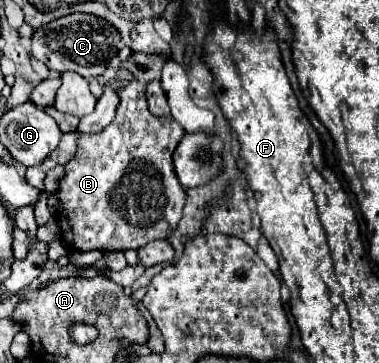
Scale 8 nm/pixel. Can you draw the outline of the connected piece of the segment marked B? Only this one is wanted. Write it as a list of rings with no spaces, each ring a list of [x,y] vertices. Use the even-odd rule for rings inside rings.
[[[132,79],[126,87],[122,87],[122,85],[116,83],[116,81],[110,81],[108,85],[110,85],[110,87],[118,93],[118,97],[120,97],[120,103],[118,103],[114,121],[112,121],[102,133],[90,135],[90,137],[86,135],[84,139],[80,139],[78,151],[76,151],[74,159],[64,165],[64,177],[58,181],[58,189],[54,191],[54,197],[56,197],[58,203],[60,203],[60,209],[58,209],[58,211],[60,211],[60,215],[64,217],[64,219],[60,221],[60,237],[62,237],[62,241],[64,241],[70,249],[76,249],[76,251],[94,251],[94,249],[98,249],[98,251],[102,251],[102,253],[108,253],[108,251],[126,251],[126,249],[138,249],[138,247],[142,247],[142,245],[146,245],[146,243],[152,243],[152,241],[156,241],[156,239],[166,239],[168,233],[176,229],[176,225],[178,225],[178,221],[180,221],[180,217],[182,217],[182,207],[184,207],[184,199],[186,199],[186,193],[184,193],[184,189],[182,189],[182,185],[180,185],[180,181],[178,181],[178,177],[176,177],[176,173],[174,173],[174,165],[172,165],[172,153],[174,153],[176,145],[180,143],[180,139],[182,139],[182,135],[184,135],[182,125],[176,123],[172,117],[154,117],[154,115],[148,111],[146,95],[144,95],[144,89],[146,89],[144,83]]]

